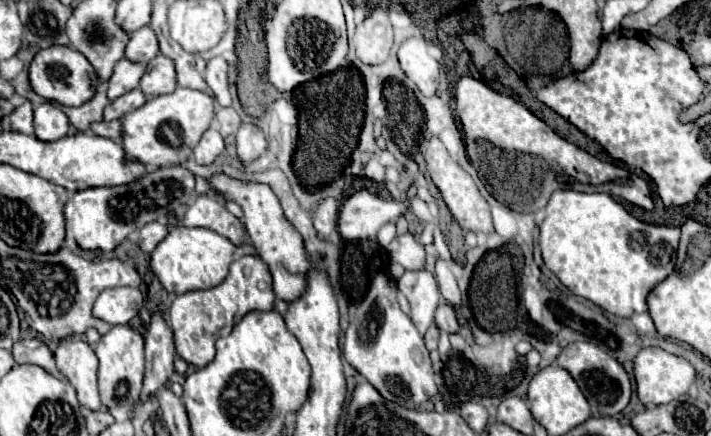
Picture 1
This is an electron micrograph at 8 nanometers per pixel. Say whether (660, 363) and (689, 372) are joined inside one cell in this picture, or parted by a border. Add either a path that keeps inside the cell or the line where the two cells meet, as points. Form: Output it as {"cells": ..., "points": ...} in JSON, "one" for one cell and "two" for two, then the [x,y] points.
{"cells":"one","points":[[664,371]]}

